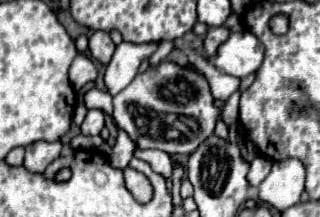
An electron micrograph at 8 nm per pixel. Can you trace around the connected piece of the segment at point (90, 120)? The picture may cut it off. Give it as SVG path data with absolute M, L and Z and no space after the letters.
M94 108L94 110L88 110L80 130L84 136L94 136L94 134L100 134L100 130L104 128L104 112L100 108Z

